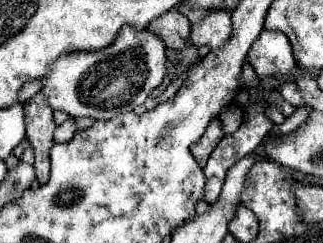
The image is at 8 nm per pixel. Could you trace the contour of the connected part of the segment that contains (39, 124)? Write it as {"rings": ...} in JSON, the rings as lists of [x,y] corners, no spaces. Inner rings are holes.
{"rings":[[[43,93],[33,95],[29,101],[25,101],[25,125],[27,125],[27,139],[31,141],[35,149],[35,173],[39,183],[45,183],[49,179],[49,149],[53,147],[53,109],[49,107]]]}

